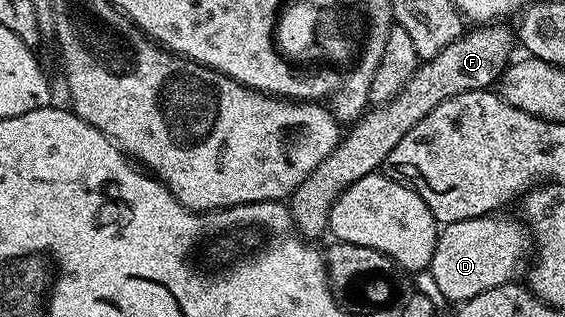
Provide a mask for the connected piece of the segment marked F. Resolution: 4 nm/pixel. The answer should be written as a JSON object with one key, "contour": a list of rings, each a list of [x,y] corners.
{"contour":[[[505,22],[470,27],[451,46],[439,50],[433,60],[426,60],[418,67],[416,74],[385,104],[370,107],[361,119],[352,125],[353,128],[342,135],[340,143],[319,166],[315,166],[313,173],[293,191],[288,201],[289,211],[293,214],[293,221],[297,223],[297,230],[306,238],[326,235],[329,226],[329,211],[333,203],[359,178],[369,176],[384,165],[385,159],[399,146],[399,138],[411,130],[411,126],[418,124],[435,106],[447,102],[464,92],[480,92],[494,87],[493,83],[502,79],[503,73],[511,63],[515,48],[515,32]]]}

